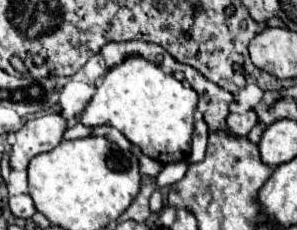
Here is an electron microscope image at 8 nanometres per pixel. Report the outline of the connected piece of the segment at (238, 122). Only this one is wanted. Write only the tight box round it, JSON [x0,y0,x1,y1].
[226,110,258,136]

